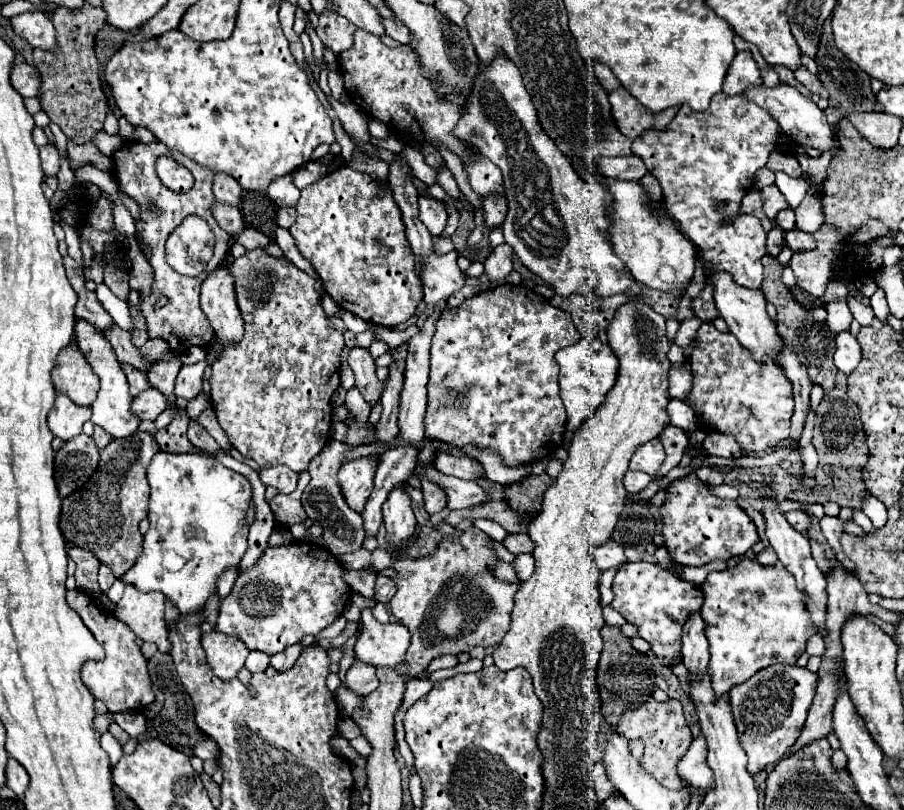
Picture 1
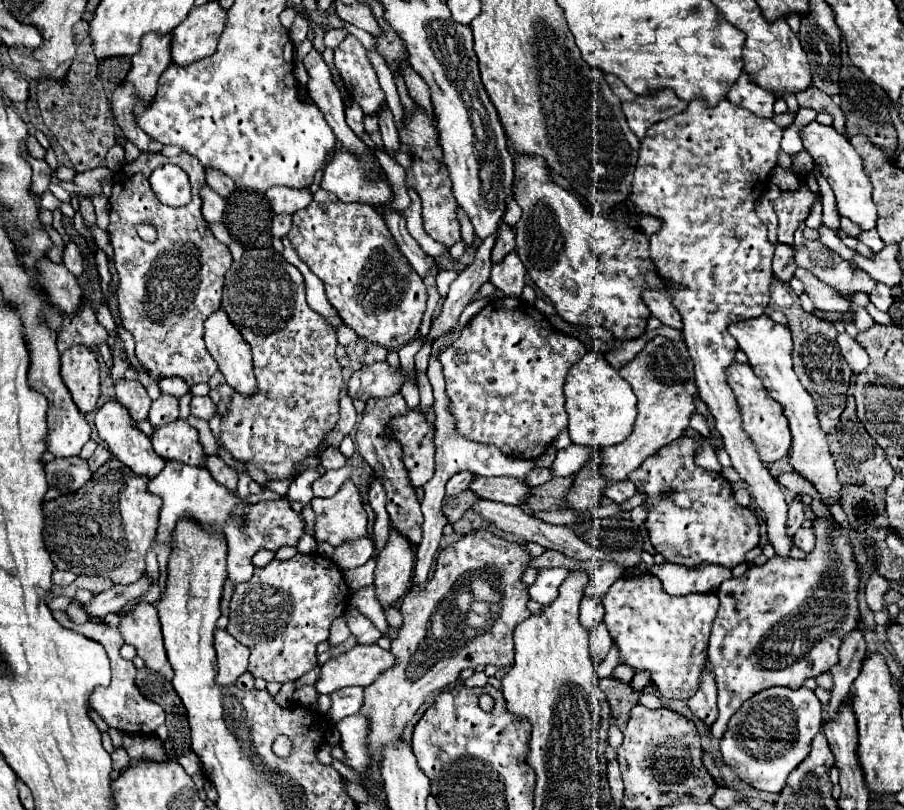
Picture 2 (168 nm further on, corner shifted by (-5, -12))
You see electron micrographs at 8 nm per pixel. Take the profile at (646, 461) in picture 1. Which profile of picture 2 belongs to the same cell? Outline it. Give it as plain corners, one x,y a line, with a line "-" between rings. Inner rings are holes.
680,436
672,444
660,448
650,456
628,480
632,480
640,492
646,492
646,504
650,506
646,528
650,542
666,562
686,568
698,568
700,564
720,564
734,568
746,560
746,552
758,546
758,520
756,516
738,506
732,496
732,486
718,472
708,472
694,464
694,452
698,444
692,438
-
674,490
668,500
662,500
662,492

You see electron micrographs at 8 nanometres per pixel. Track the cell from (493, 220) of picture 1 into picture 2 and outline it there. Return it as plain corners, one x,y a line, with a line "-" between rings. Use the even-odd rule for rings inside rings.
500,224
496,232
496,244
492,248
492,262
500,262
508,252
514,250
514,228
508,224

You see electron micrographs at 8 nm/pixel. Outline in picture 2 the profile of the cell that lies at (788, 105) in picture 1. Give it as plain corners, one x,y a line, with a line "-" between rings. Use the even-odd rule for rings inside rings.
816,120
806,124
800,130
800,138
804,144
804,150
814,158
814,162
818,164
822,176
828,180
828,184
832,186
834,194
836,194
836,202
838,202
838,212
840,216
850,218
852,222
856,222
862,230
872,230
876,226
876,206
872,202
872,184
868,180
868,176
864,174
862,168
862,158
858,156
858,152
852,148
852,144
848,142
846,136
842,136
840,132
836,132
832,126
824,126
818,124

